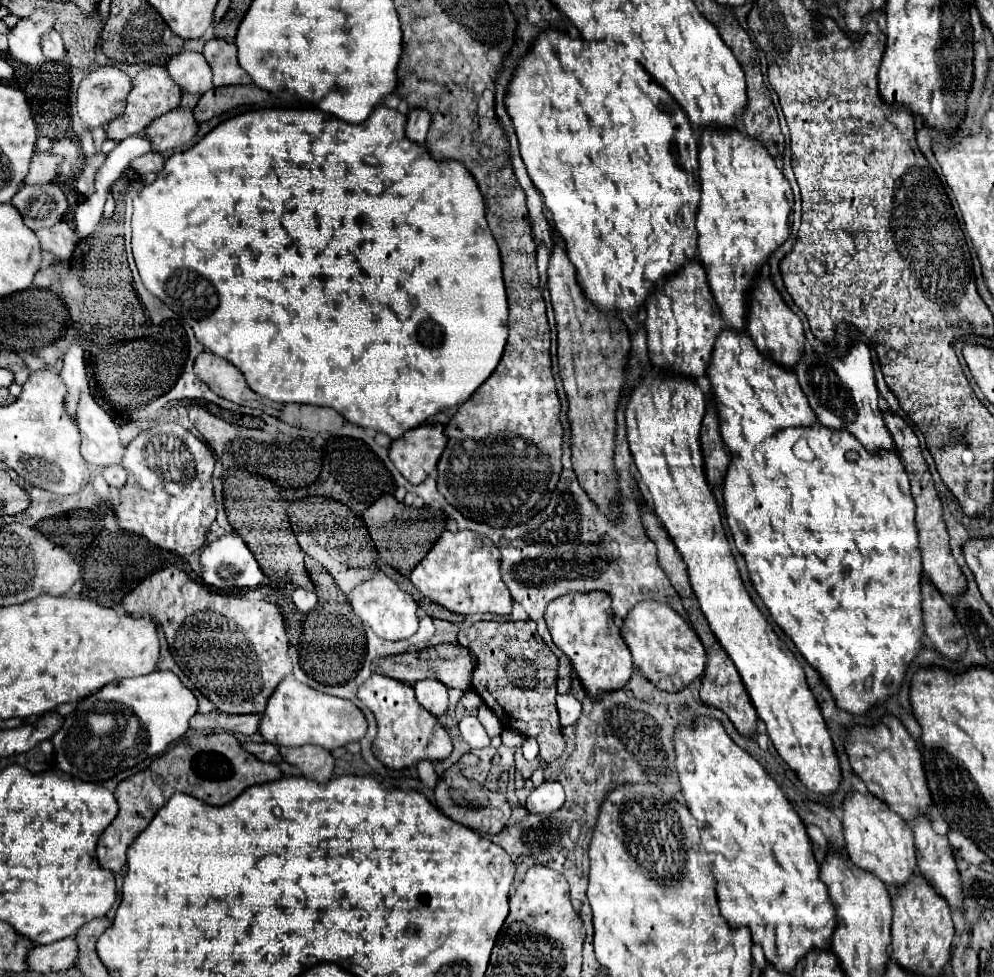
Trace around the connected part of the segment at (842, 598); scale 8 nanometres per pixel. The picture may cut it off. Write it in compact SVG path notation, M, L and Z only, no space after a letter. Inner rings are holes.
M820 423L808 427L790 427L766 437L764 443L756 445L748 453L748 461L732 453L728 471L724 475L724 511L734 545L746 561L750 581L758 591L760 599L764 601L764 605L768 607L772 619L794 641L804 659L822 675L824 683L836 697L838 707L854 715L862 715L876 701L884 701L888 695L898 691L908 663L916 657L916 653L922 647L922 607L920 607L922 559L918 555L918 535L914 527L914 501L910 495L908 475L904 471L900 457L894 451L874 451L874 453L866 451L858 443L858 439L854 439L848 431L842 429L835 430L838 431L840 441L834 445L831 441L832 431L834 429L824 427ZM806 442L814 455L807 455Z

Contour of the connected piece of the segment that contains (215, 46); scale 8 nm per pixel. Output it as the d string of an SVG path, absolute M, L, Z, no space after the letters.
M212 39L204 45L202 55L212 67L214 73L214 87L226 85L250 85L252 79L242 71L236 59L236 45L230 45L222 39Z

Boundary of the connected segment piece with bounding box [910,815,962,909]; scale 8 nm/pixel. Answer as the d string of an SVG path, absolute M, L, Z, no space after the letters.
M926 815L914 817L910 821L910 829L916 843L918 871L948 901L948 905L962 909L962 885L948 837L938 835L932 829L932 819Z

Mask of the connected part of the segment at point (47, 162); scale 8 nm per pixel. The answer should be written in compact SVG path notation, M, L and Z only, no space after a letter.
M34 153L32 163L30 163L30 171L24 179L26 185L48 185L54 181L56 177L56 163L60 161L60 157L52 155L52 153Z

